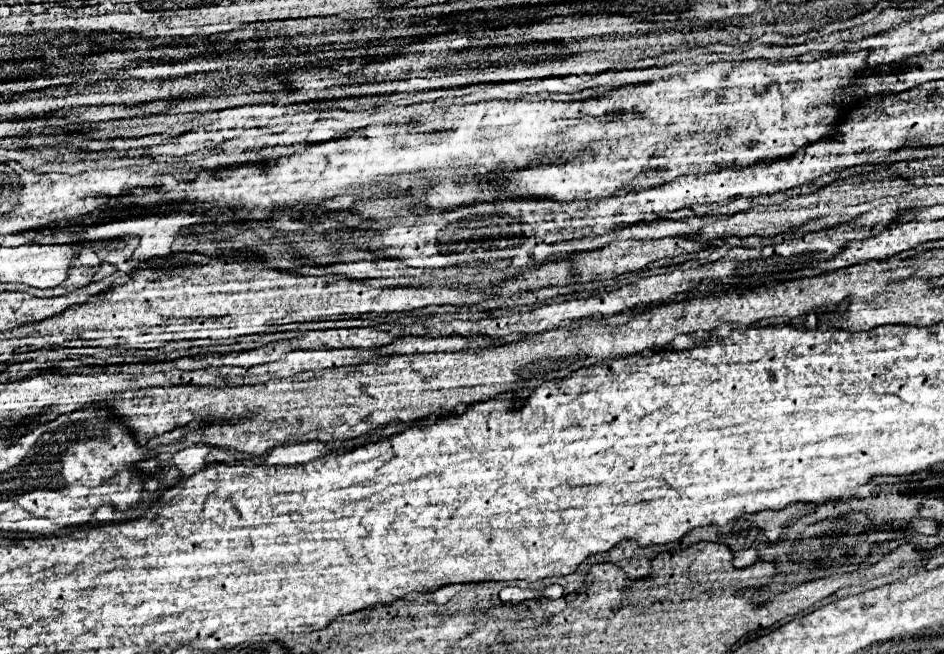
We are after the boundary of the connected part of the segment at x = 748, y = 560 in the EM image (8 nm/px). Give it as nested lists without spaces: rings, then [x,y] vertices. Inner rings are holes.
[[[741,550],[741,552],[735,554],[733,564],[741,568],[741,566],[749,566],[749,564],[753,564],[757,558],[759,558],[759,552],[757,552],[757,550]]]

